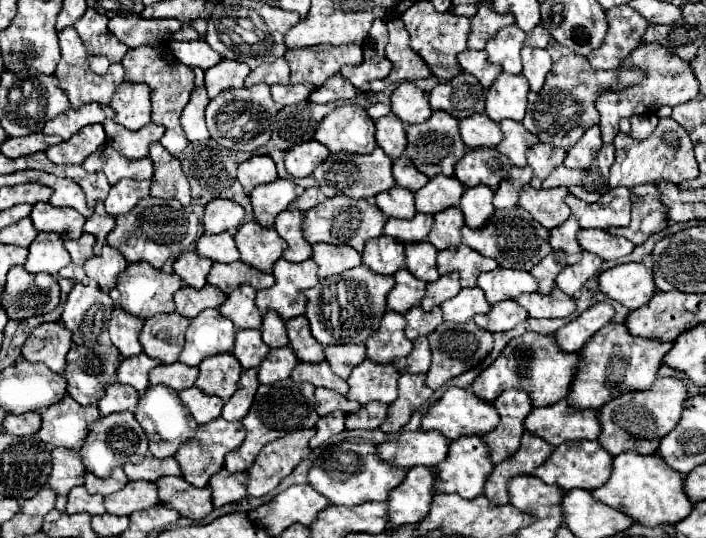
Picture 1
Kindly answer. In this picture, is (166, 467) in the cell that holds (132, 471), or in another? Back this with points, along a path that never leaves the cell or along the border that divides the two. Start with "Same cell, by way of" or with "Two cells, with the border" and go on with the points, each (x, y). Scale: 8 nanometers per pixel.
Same cell, by way of (149, 467)

